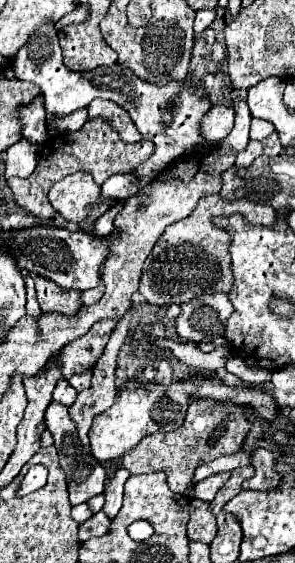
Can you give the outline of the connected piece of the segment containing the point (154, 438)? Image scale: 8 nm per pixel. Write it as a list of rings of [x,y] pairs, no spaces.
[[[192,398],[192,408],[188,408],[186,420],[178,430],[156,432],[142,438],[134,450],[122,456],[122,466],[130,474],[148,474],[162,470],[166,472],[168,488],[176,494],[184,494],[194,478],[196,466],[238,452],[250,426],[252,424],[246,418],[242,406],[236,406],[232,402],[214,402],[210,398]]]

